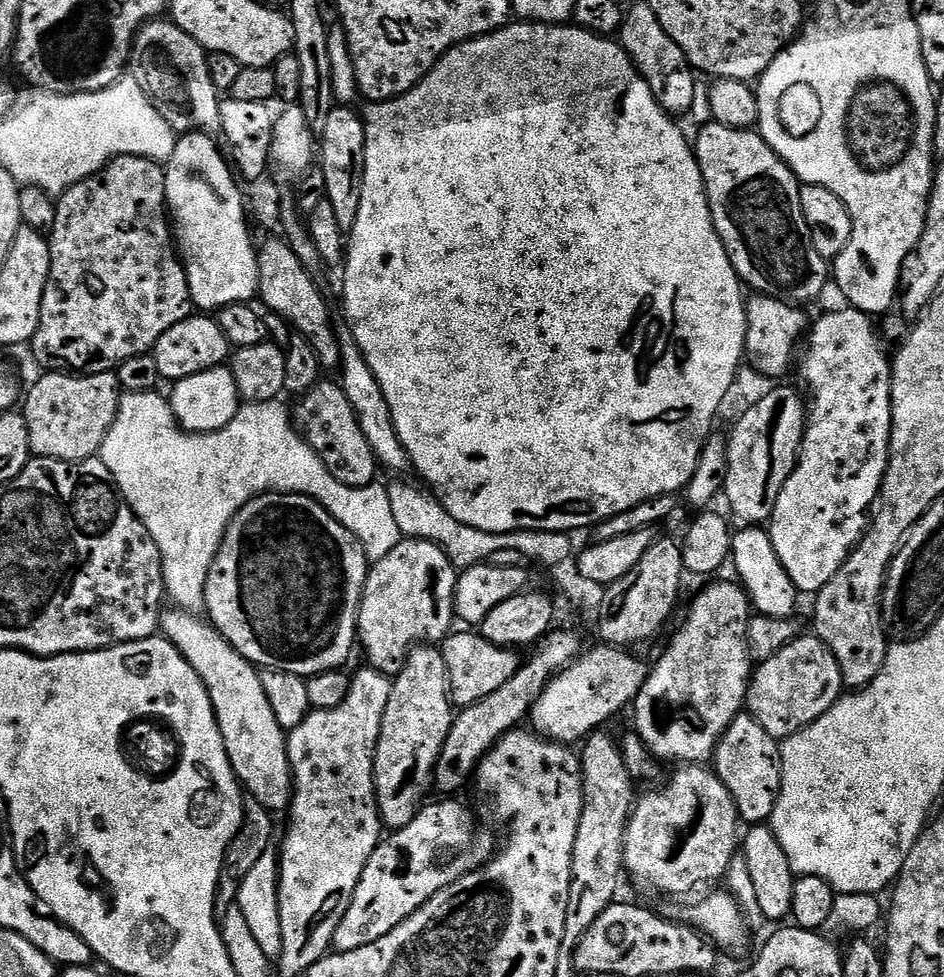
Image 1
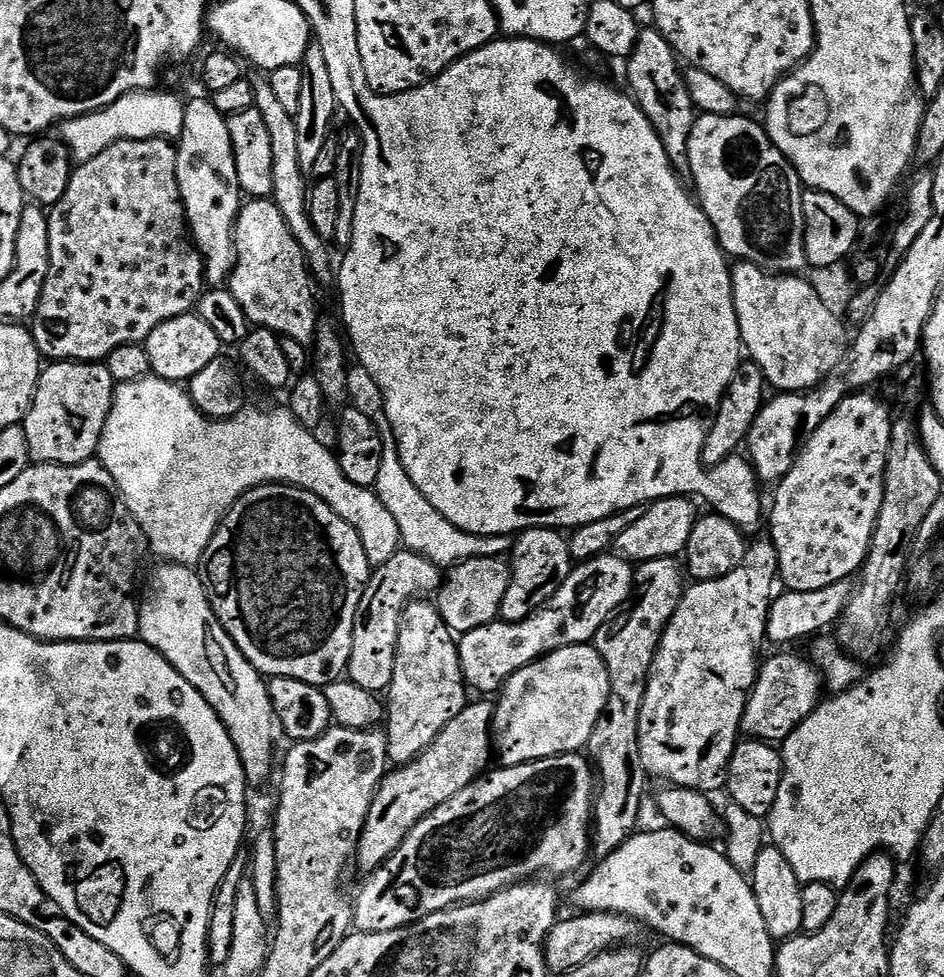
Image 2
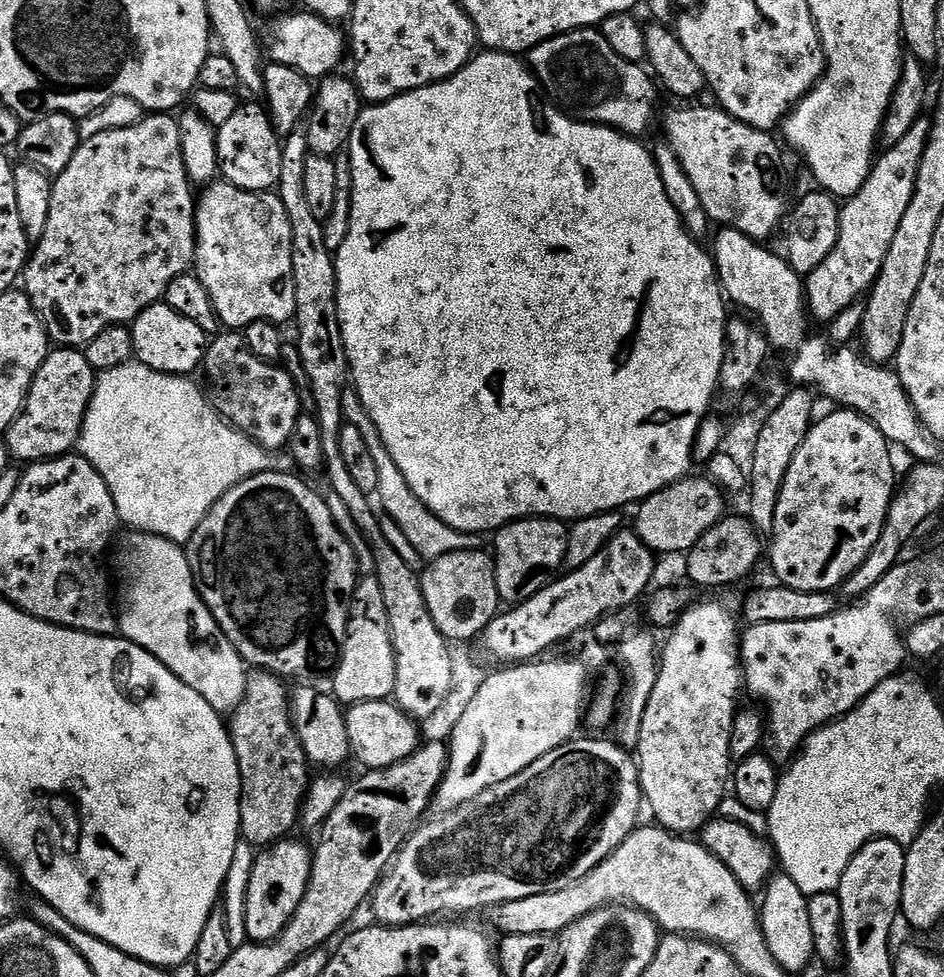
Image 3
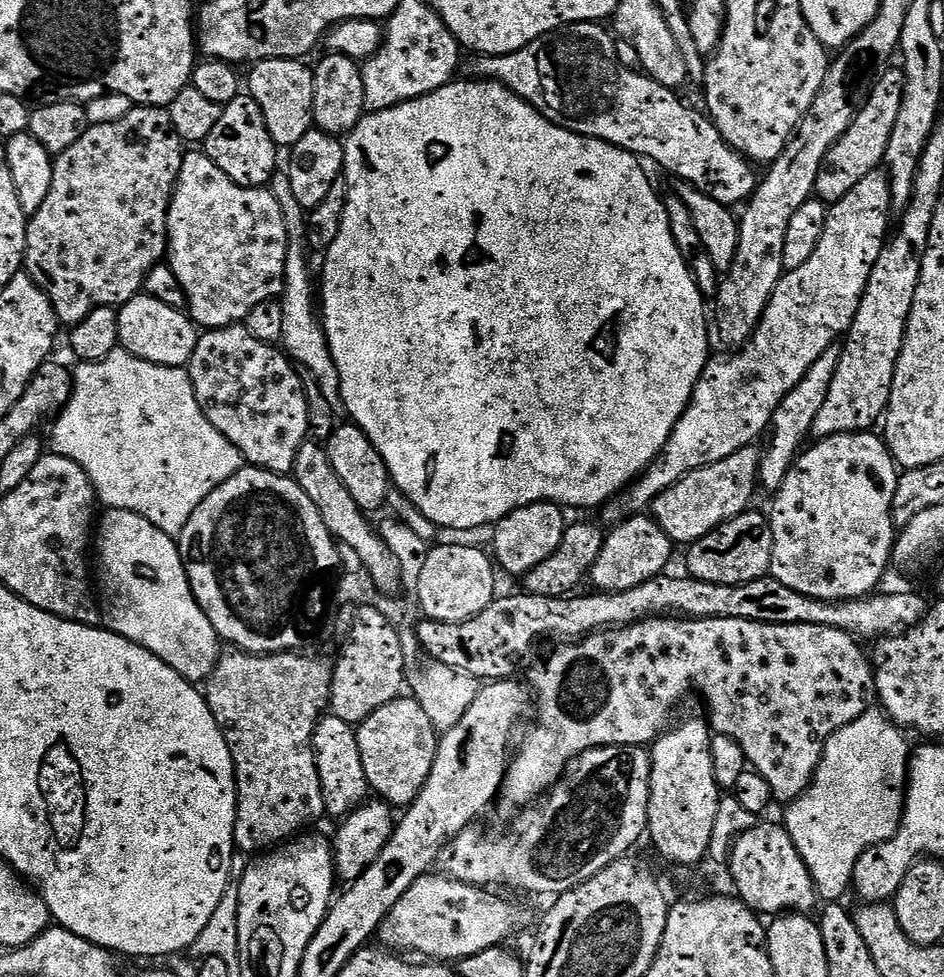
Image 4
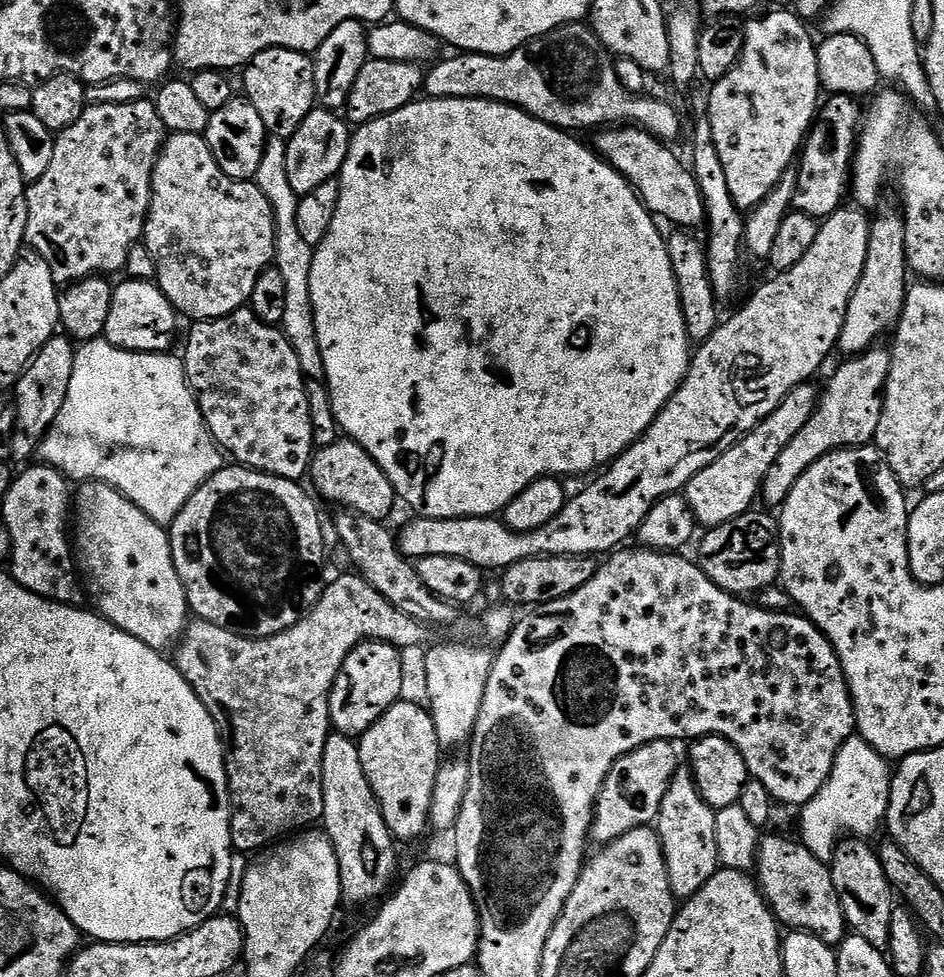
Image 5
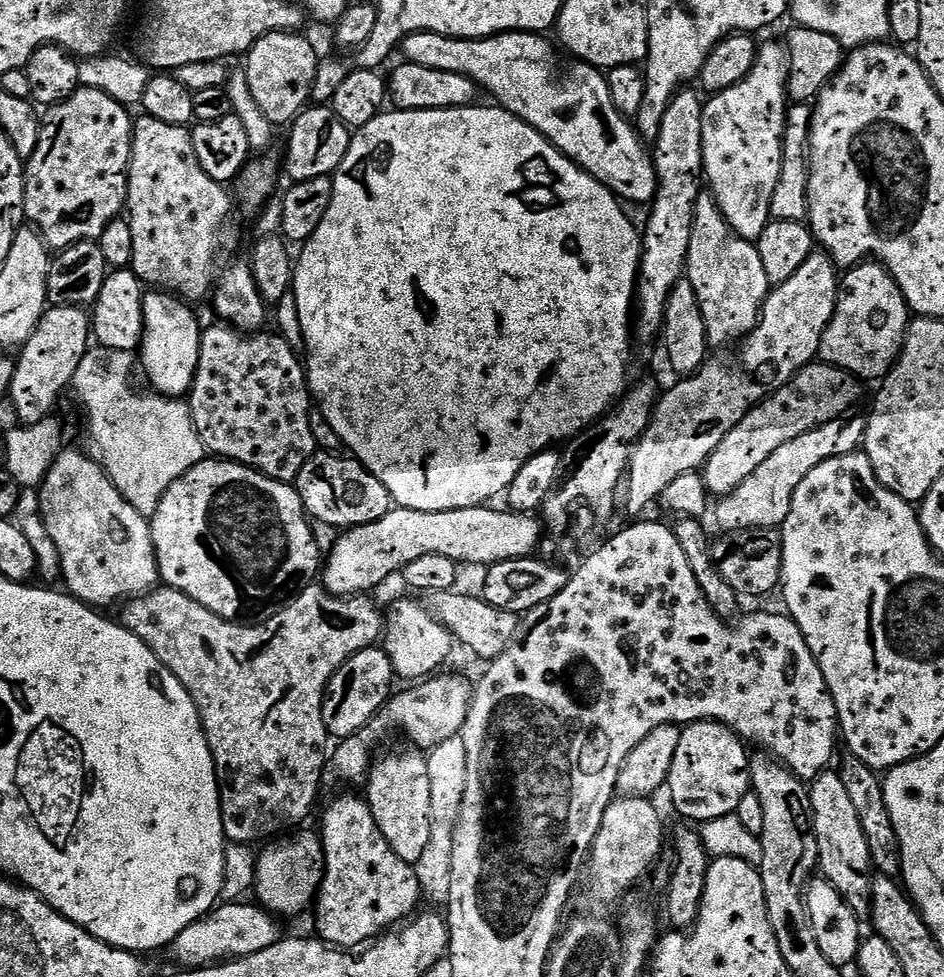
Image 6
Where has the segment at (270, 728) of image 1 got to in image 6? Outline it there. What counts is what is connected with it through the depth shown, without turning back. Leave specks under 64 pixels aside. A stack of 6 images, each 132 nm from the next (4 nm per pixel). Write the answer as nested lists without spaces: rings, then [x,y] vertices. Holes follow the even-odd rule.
[[[61,451],[47,476],[43,477],[40,494],[40,514],[44,525],[58,546],[60,570],[67,591],[77,600],[89,606],[116,604],[144,596],[161,583],[156,565],[156,551],[152,545],[152,529],[149,521],[114,486],[101,464],[80,452]]]

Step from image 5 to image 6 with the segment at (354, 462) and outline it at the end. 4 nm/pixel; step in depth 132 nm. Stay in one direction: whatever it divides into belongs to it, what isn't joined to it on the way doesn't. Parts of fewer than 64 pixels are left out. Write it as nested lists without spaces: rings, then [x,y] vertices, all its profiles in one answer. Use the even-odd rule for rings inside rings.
[[[318,450],[302,466],[302,474],[294,481],[294,487],[304,510],[313,521],[321,520],[335,530],[356,528],[360,524],[378,522],[394,505],[392,495],[355,458]]]

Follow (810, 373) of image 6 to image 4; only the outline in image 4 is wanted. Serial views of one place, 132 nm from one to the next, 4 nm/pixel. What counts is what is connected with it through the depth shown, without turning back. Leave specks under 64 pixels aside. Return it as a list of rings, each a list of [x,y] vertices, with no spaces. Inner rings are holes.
[[[749,446],[730,454],[730,458],[722,458],[722,462],[714,462],[686,474],[673,488],[667,488],[652,501],[652,519],[662,526],[662,530],[666,530],[673,545],[691,546],[695,540],[701,540],[727,520],[749,511],[751,504],[748,503],[758,489],[761,455],[759,447]]]

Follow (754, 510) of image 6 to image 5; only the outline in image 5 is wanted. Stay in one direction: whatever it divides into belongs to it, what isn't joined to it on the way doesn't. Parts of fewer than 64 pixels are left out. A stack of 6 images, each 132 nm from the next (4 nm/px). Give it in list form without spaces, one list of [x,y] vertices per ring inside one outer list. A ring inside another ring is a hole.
[[[884,346],[870,348],[860,356],[843,361],[845,364],[829,378],[828,385],[819,393],[816,412],[810,422],[790,438],[790,446],[786,446],[786,450],[778,454],[778,462],[770,466],[764,479],[762,500],[775,506],[783,505],[790,490],[794,490],[794,482],[798,482],[814,462],[842,448],[862,448],[875,441],[878,422],[882,422],[884,387],[891,361],[892,353]]]

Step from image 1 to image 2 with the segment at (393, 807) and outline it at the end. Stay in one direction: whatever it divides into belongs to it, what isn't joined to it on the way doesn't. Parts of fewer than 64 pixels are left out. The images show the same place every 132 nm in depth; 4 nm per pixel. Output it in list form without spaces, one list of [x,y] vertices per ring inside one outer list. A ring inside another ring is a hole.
[[[414,598],[404,608],[398,630],[394,674],[386,693],[386,731],[388,759],[393,765],[408,764],[421,756],[438,734],[469,703],[470,692],[464,682],[457,637],[446,626],[435,603],[428,598]]]

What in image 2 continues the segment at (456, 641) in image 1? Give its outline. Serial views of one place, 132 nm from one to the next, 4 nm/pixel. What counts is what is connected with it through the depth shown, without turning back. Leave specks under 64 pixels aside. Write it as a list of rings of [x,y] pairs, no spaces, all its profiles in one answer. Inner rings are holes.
[[[619,554],[595,556],[573,567],[572,573],[537,612],[513,624],[493,622],[459,637],[465,685],[476,694],[496,694],[515,672],[559,648],[595,641],[598,630],[628,603],[634,568]]]

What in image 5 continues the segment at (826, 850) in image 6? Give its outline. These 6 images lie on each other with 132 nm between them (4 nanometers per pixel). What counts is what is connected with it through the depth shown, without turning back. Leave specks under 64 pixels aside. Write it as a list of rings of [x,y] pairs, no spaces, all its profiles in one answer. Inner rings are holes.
[[[845,838],[836,845],[836,852],[830,861],[834,890],[838,890],[838,902],[849,929],[881,950],[890,942],[890,918],[894,907],[894,893],[890,882],[878,862],[878,851],[871,848],[864,838]]]

